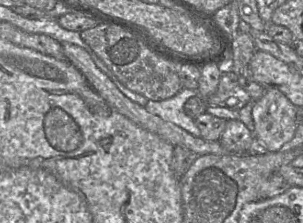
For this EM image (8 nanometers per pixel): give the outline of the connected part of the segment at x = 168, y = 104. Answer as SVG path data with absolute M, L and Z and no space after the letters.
M182 88L176 95L162 101L148 101L144 108L164 121L171 122L195 137L200 137L200 130L194 119L184 112L186 101L198 95L197 90Z

